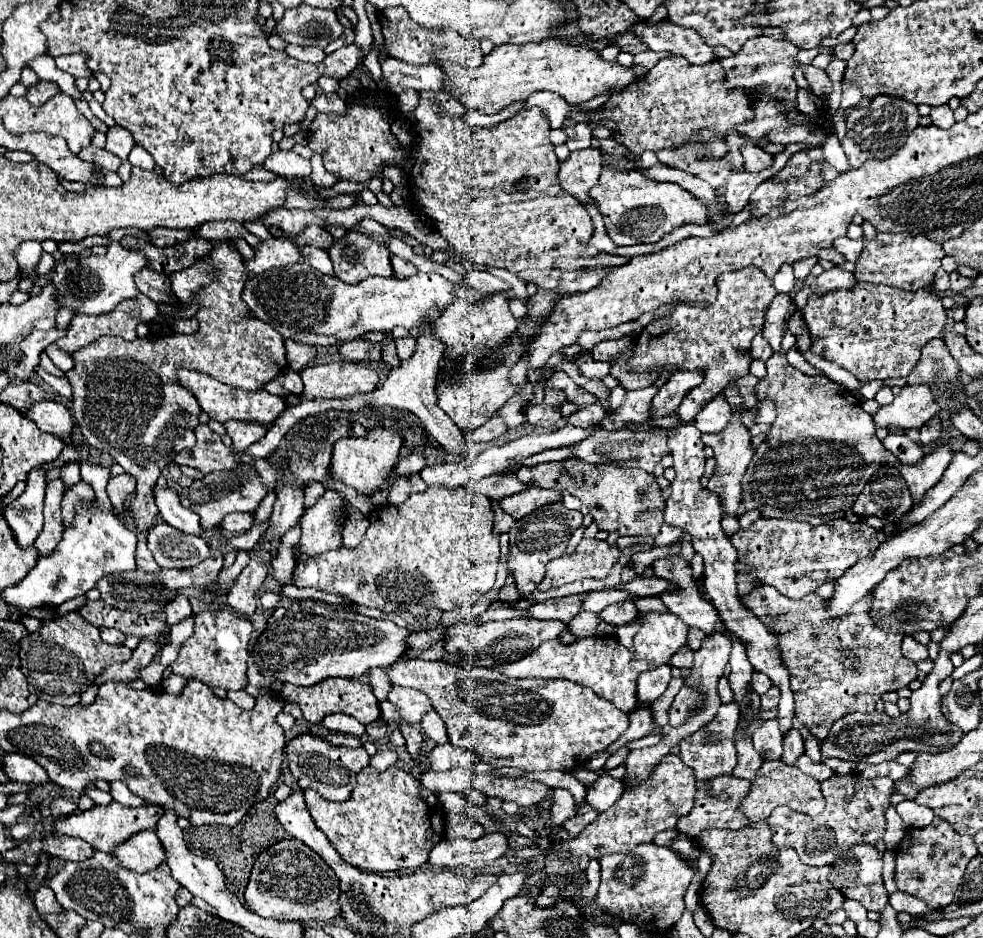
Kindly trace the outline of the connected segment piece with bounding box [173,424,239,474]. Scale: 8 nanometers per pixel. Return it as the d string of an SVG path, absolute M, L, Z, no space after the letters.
M207 424L195 426L195 446L179 452L173 460L179 466L191 466L203 474L239 468L237 454L221 442L221 436L209 430Z

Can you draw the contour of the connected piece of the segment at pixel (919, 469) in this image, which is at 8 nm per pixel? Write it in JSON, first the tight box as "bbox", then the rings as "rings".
{"bbox":[901,444,953,502],"rings":[[[945,444],[945,446],[933,448],[929,454],[925,454],[925,458],[919,464],[901,466],[901,476],[905,478],[915,502],[921,500],[921,496],[925,496],[925,492],[941,480],[941,476],[947,470],[951,460],[953,460],[953,450],[951,450],[951,446]]]}

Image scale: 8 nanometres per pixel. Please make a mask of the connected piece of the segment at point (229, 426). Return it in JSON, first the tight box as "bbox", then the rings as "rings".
{"bbox":[223,420,267,452],"rings":[[[229,420],[223,424],[227,434],[233,440],[233,448],[235,452],[243,452],[247,450],[251,444],[255,444],[257,440],[261,440],[267,434],[267,428],[263,424],[257,422],[243,422],[243,420]]]}

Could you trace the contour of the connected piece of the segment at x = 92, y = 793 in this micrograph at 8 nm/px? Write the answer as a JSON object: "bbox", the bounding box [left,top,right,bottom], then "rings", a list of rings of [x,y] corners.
{"bbox":[85,786,113,806],"rings":[[[89,786],[89,788],[85,790],[85,794],[87,794],[95,804],[101,804],[101,806],[105,806],[105,804],[109,804],[109,802],[113,800],[109,792],[101,792],[101,790],[95,788],[95,786]]]}

